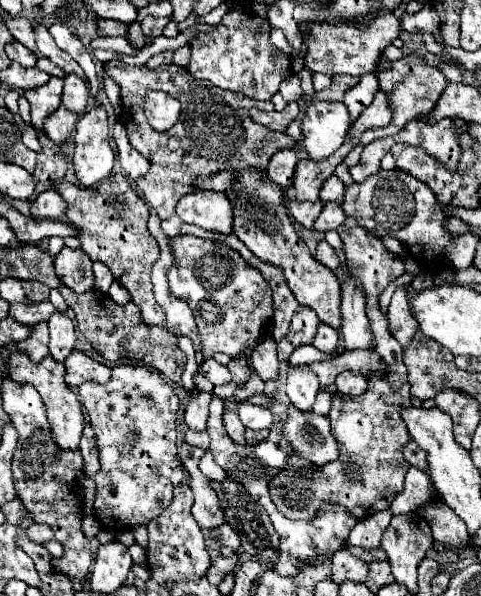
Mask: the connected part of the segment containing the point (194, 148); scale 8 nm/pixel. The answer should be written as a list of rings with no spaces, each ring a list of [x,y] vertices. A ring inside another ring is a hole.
[[[109,61],[105,63],[105,71],[121,85],[121,123],[127,129],[129,143],[151,161],[149,173],[137,179],[137,189],[161,219],[175,215],[177,201],[187,193],[195,193],[199,179],[207,179],[227,169],[265,169],[275,151],[297,147],[297,141],[289,135],[253,123],[253,119],[249,117],[249,109],[261,107],[261,101],[249,99],[241,93],[219,89],[209,81],[197,81],[189,75],[187,69],[173,63],[149,69],[145,65],[125,65],[121,61]],[[151,89],[165,91],[181,103],[179,123],[175,123],[165,133],[151,129],[145,121],[143,99]],[[173,137],[179,141],[177,149],[169,149],[169,139]]]

